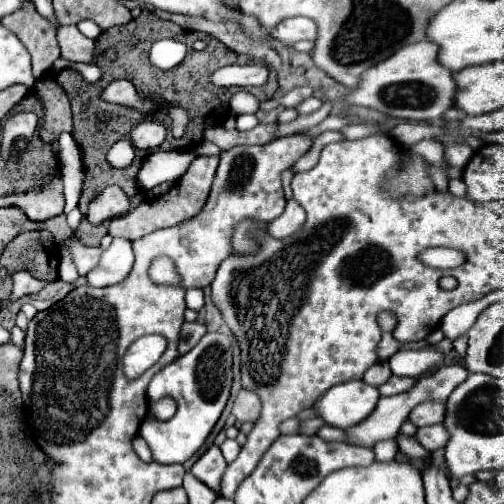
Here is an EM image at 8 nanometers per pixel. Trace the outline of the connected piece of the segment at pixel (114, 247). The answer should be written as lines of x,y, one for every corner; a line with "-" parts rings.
113,238
111,246
103,252
103,260
97,268
87,274
87,284
95,288
105,288
119,284
127,278
133,268
133,246
127,238

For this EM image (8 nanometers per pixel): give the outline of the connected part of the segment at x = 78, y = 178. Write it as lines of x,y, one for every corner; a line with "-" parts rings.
71,134
59,136
59,166
65,182
65,200
67,200
65,214
69,214
73,208
77,208
77,200
81,196
81,186
85,178
81,152

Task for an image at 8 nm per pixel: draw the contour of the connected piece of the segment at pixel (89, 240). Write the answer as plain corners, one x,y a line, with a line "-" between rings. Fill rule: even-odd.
83,218
79,228
75,230
75,238
81,240
83,244
87,244
87,246
99,246
99,242
105,234
107,234
107,224
105,222
99,224
99,226
93,226
93,224
87,222
87,218
-
81,232
83,232
83,240
81,240

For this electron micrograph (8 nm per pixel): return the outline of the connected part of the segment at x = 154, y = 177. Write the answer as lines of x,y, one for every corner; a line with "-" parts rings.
173,150
173,152
153,152
143,160
137,174
137,184
141,190
151,190
161,182
177,182
197,156
195,150

